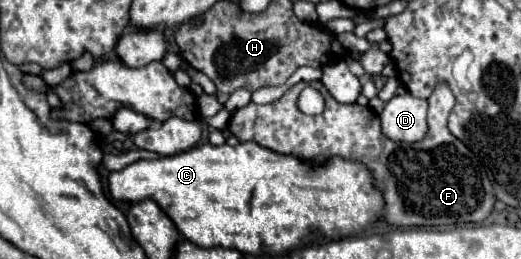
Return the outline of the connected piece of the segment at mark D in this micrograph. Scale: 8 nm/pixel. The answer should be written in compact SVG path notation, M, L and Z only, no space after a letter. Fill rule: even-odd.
M411 93L395 95L381 111L383 133L393 141L415 143L427 133L427 101Z

